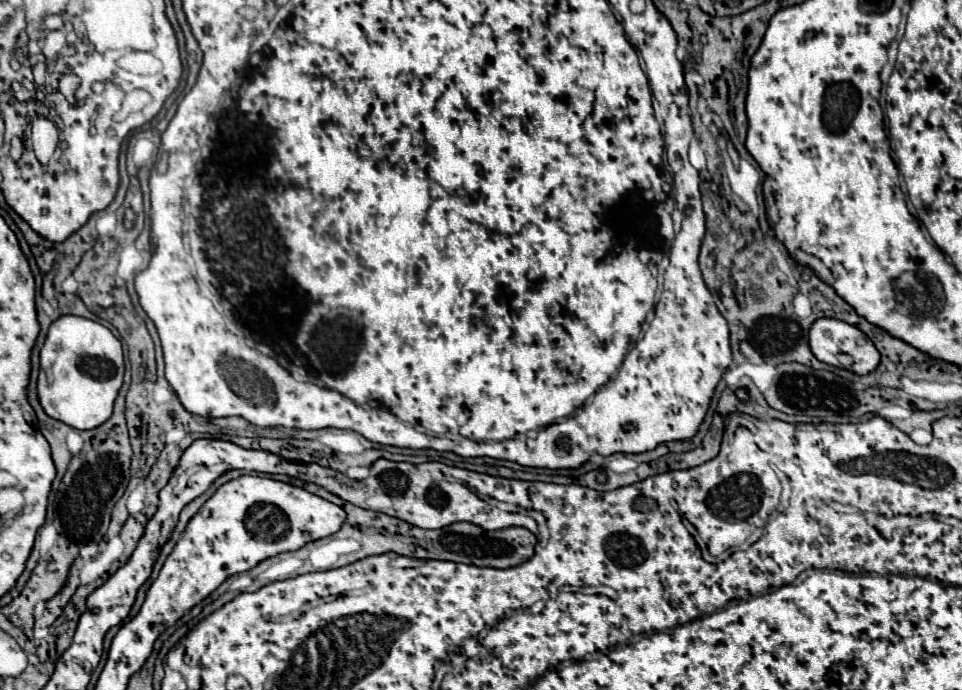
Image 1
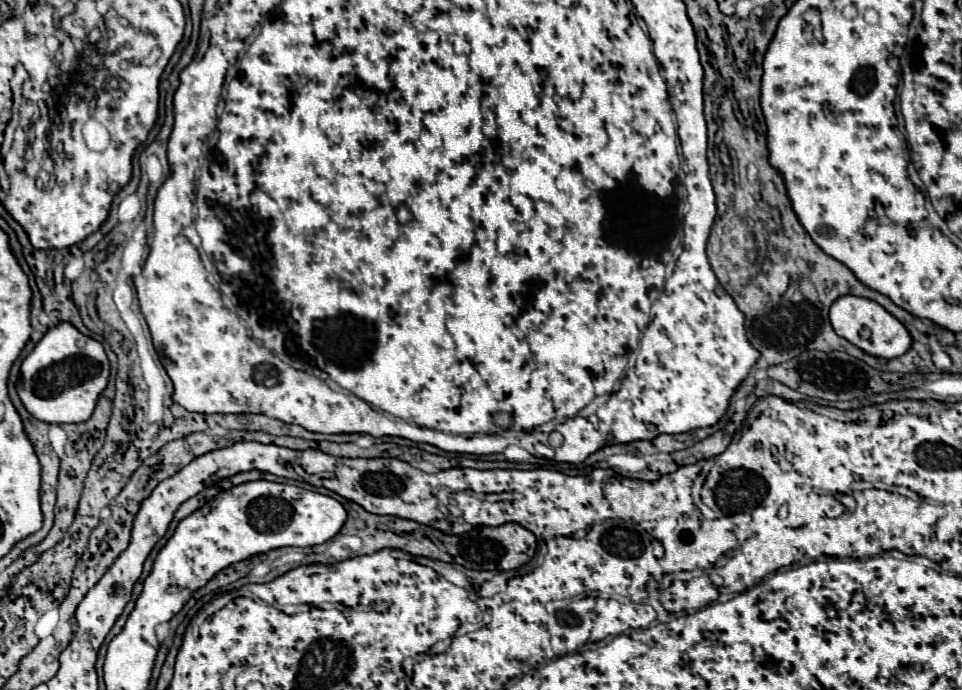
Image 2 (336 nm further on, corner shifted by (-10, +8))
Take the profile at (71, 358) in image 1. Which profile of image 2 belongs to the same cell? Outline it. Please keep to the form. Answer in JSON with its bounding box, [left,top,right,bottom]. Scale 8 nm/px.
[17,321,111,425]

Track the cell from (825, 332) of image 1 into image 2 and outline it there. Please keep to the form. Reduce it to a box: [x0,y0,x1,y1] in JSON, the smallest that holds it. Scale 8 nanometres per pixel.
[829,295,911,359]

